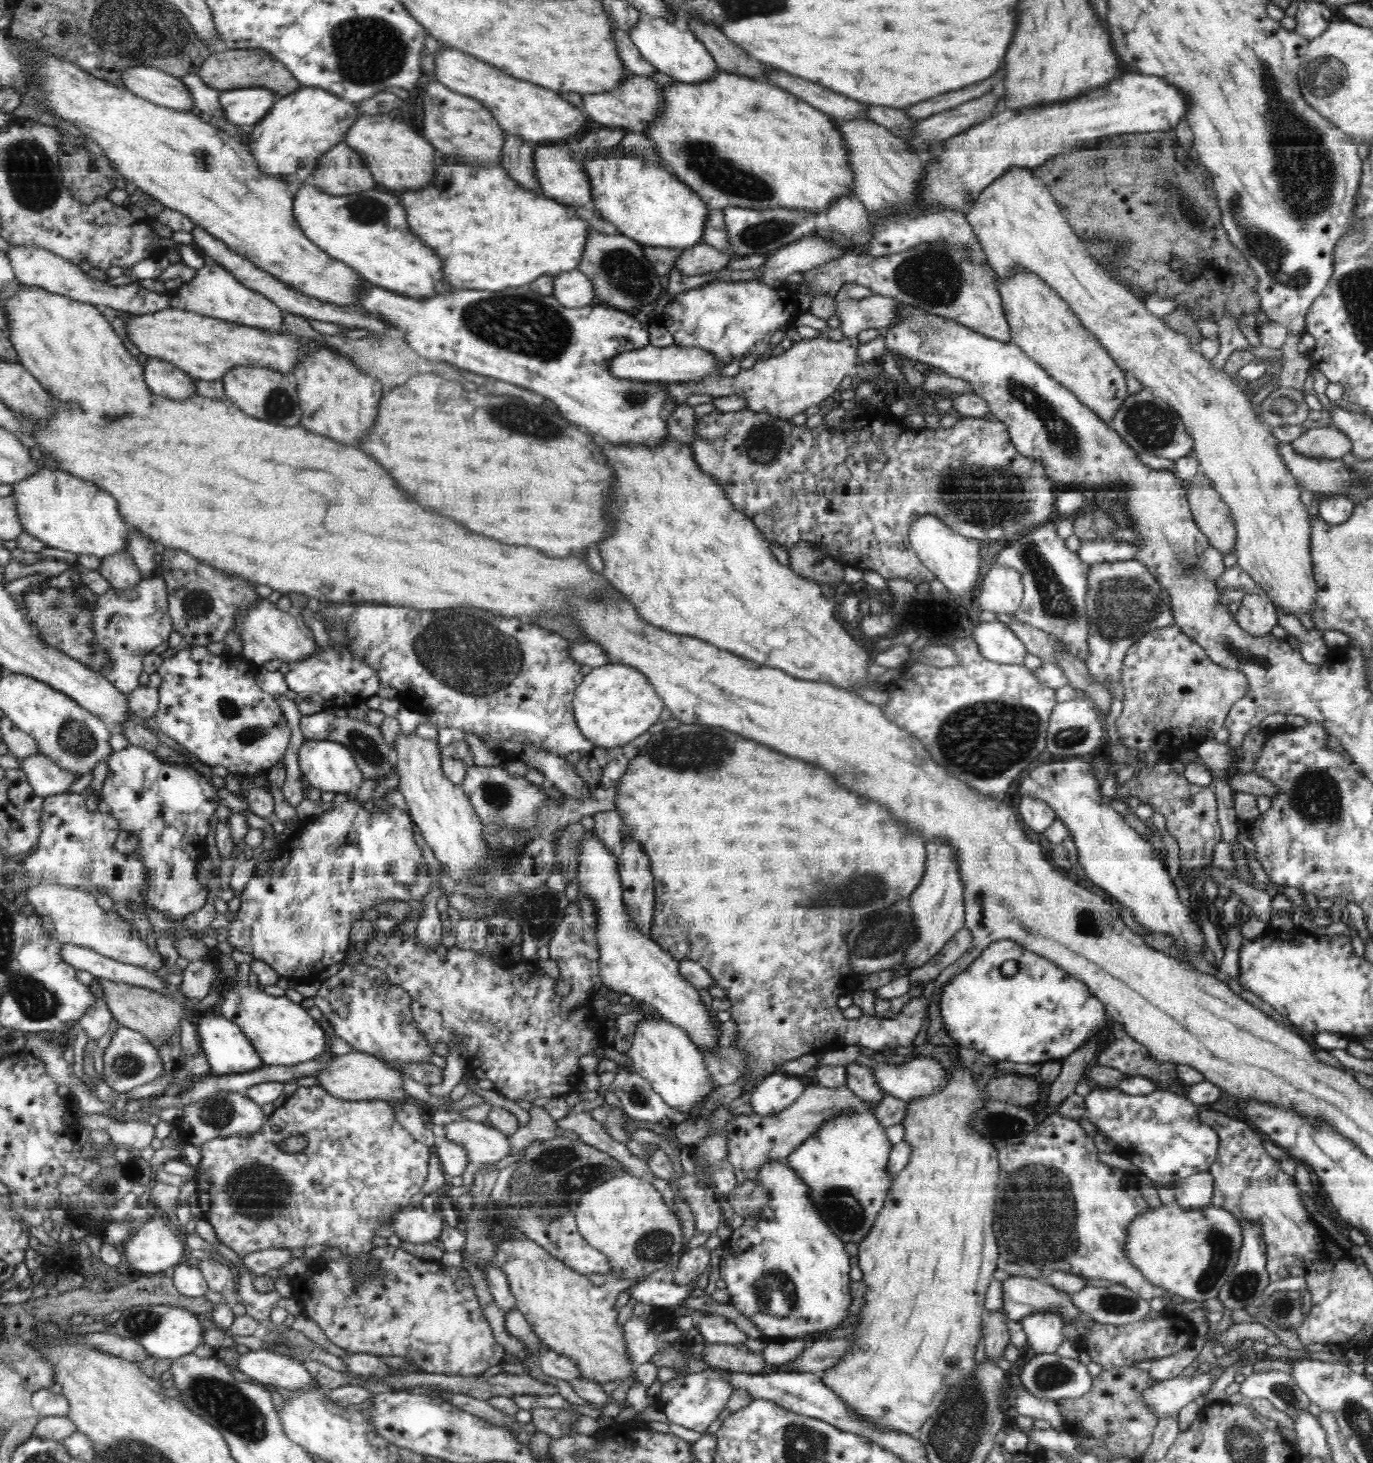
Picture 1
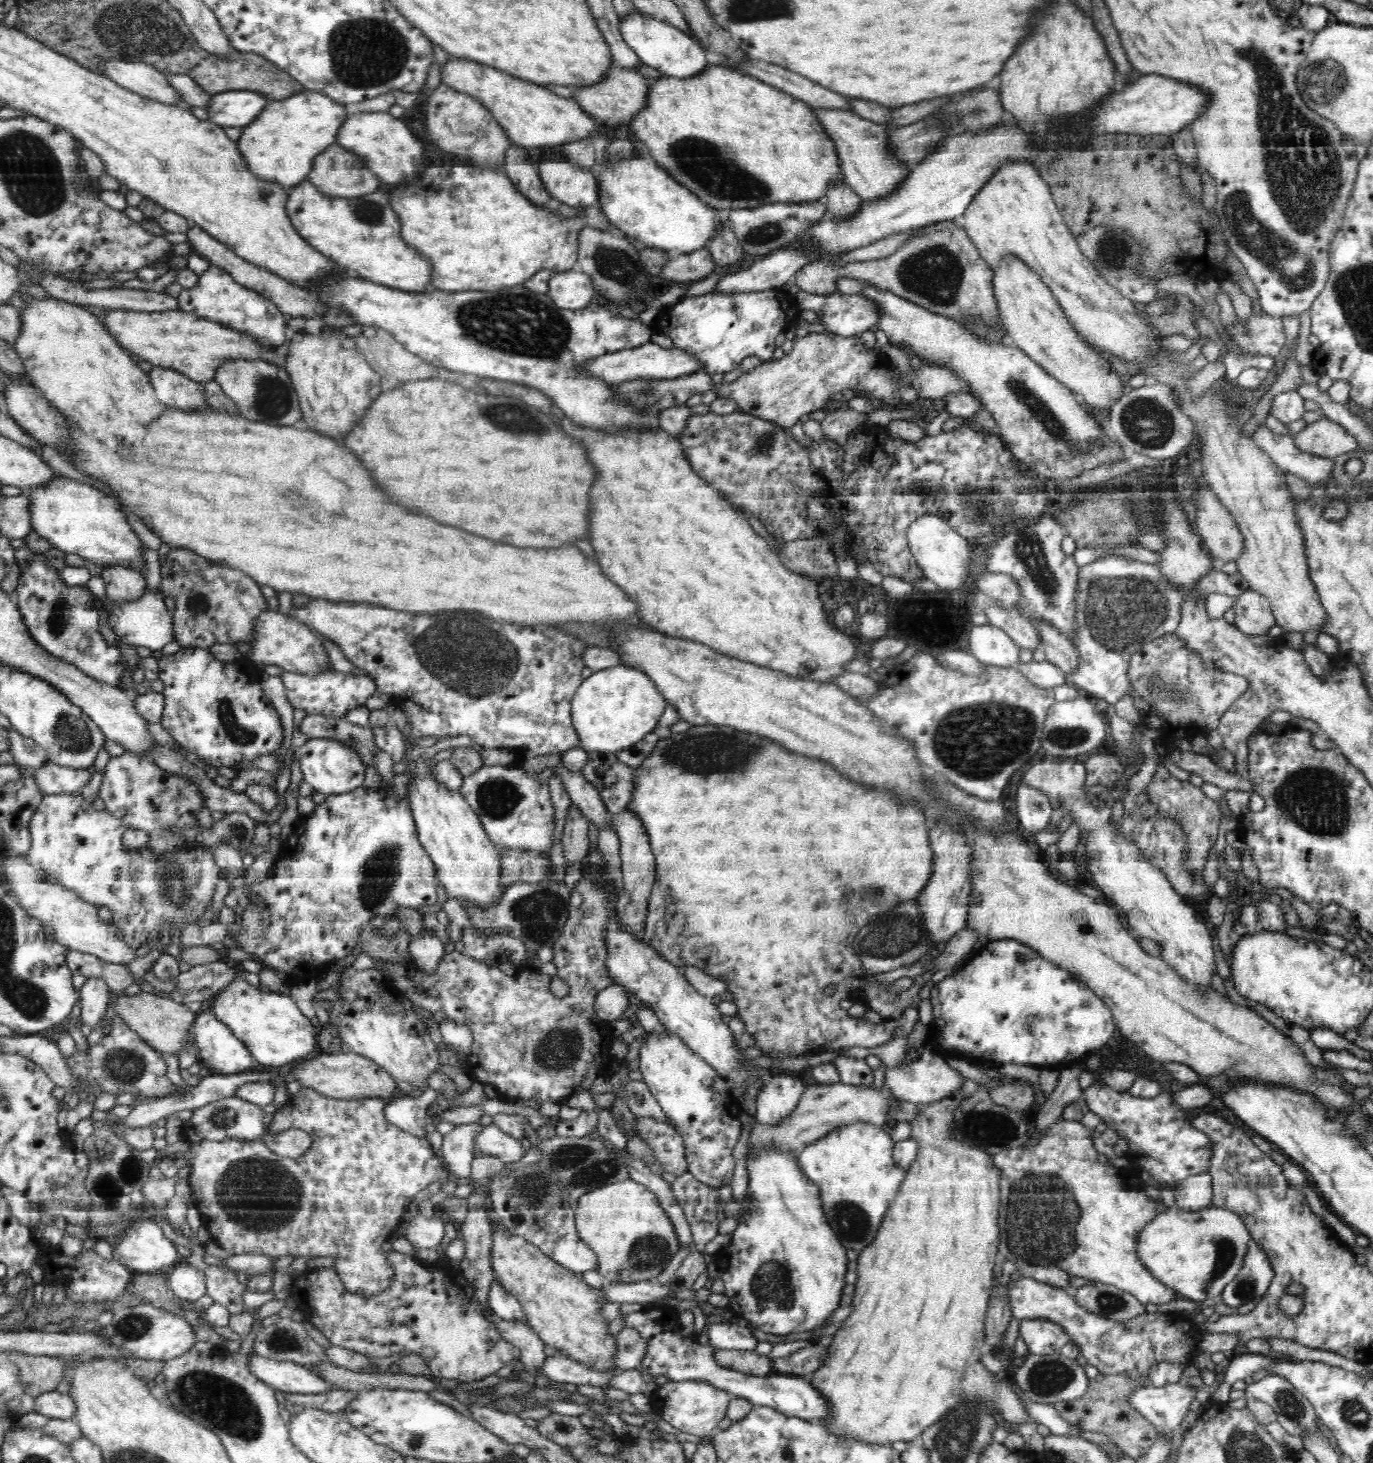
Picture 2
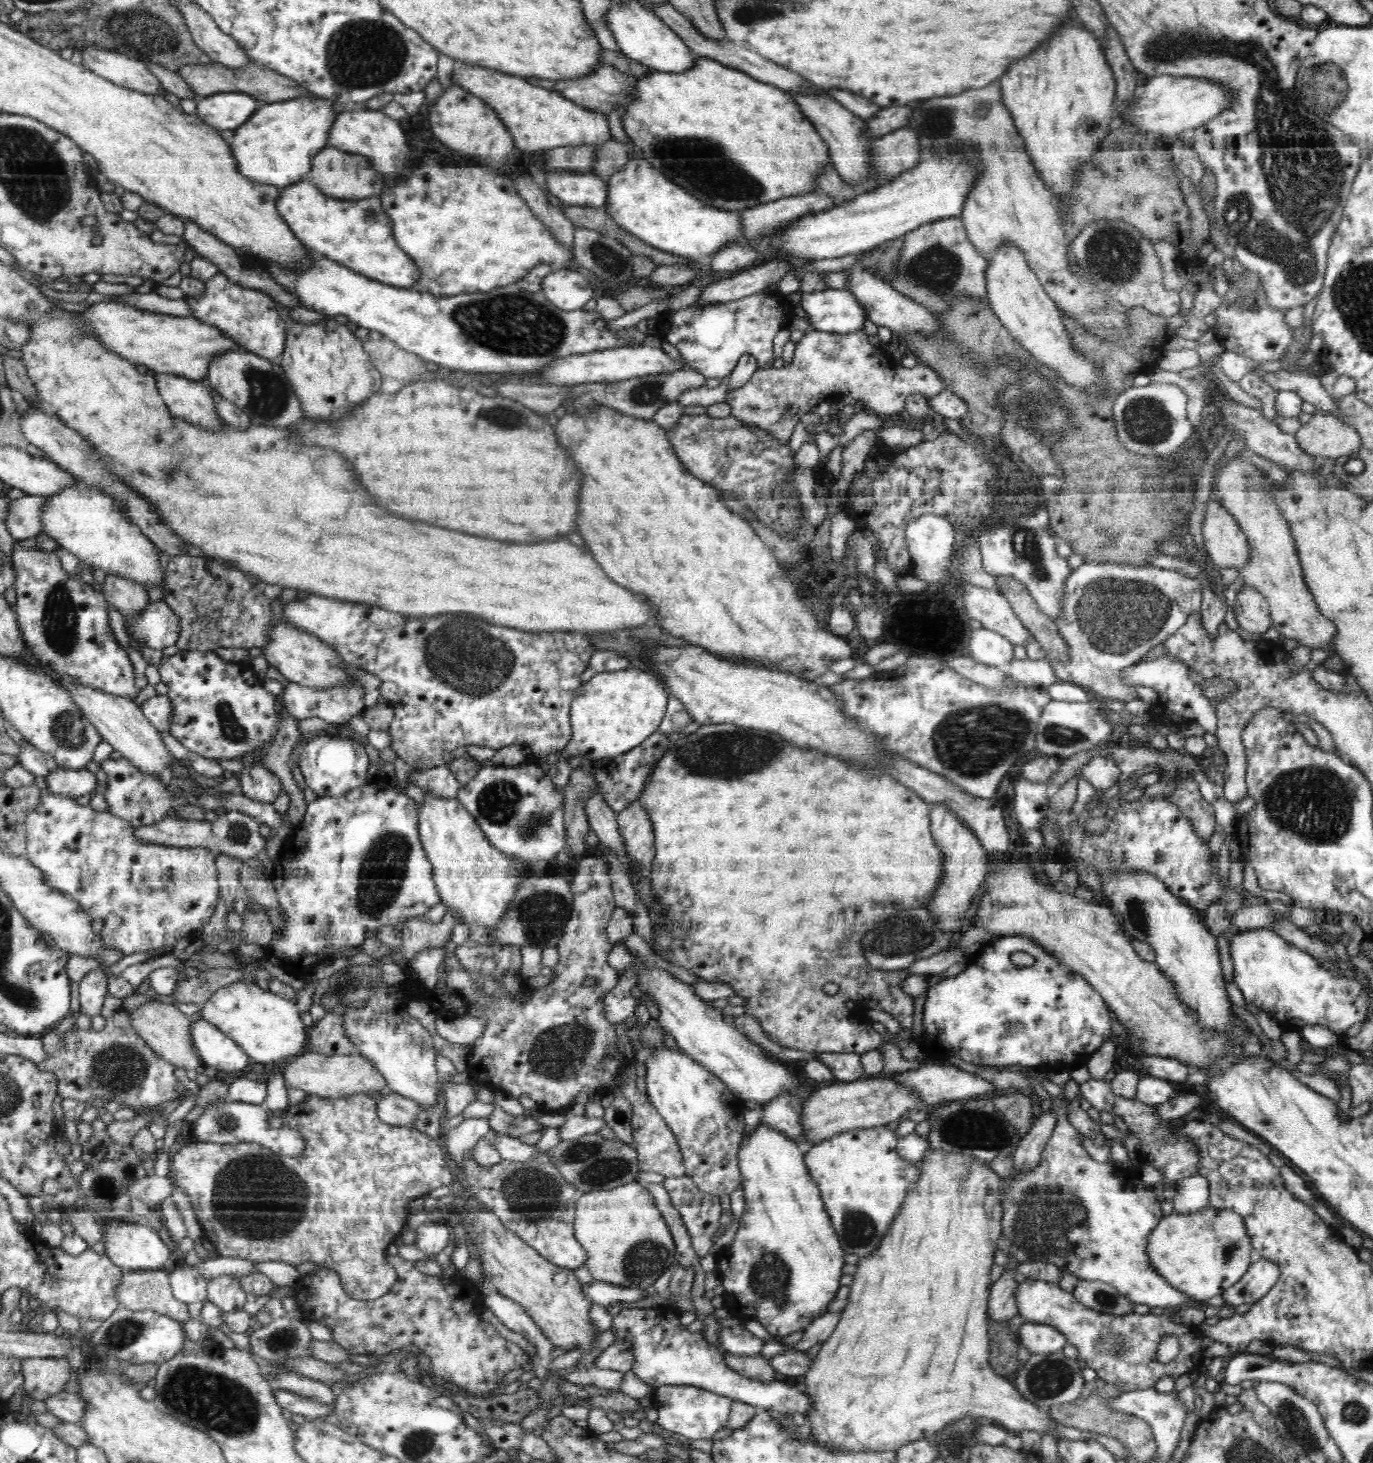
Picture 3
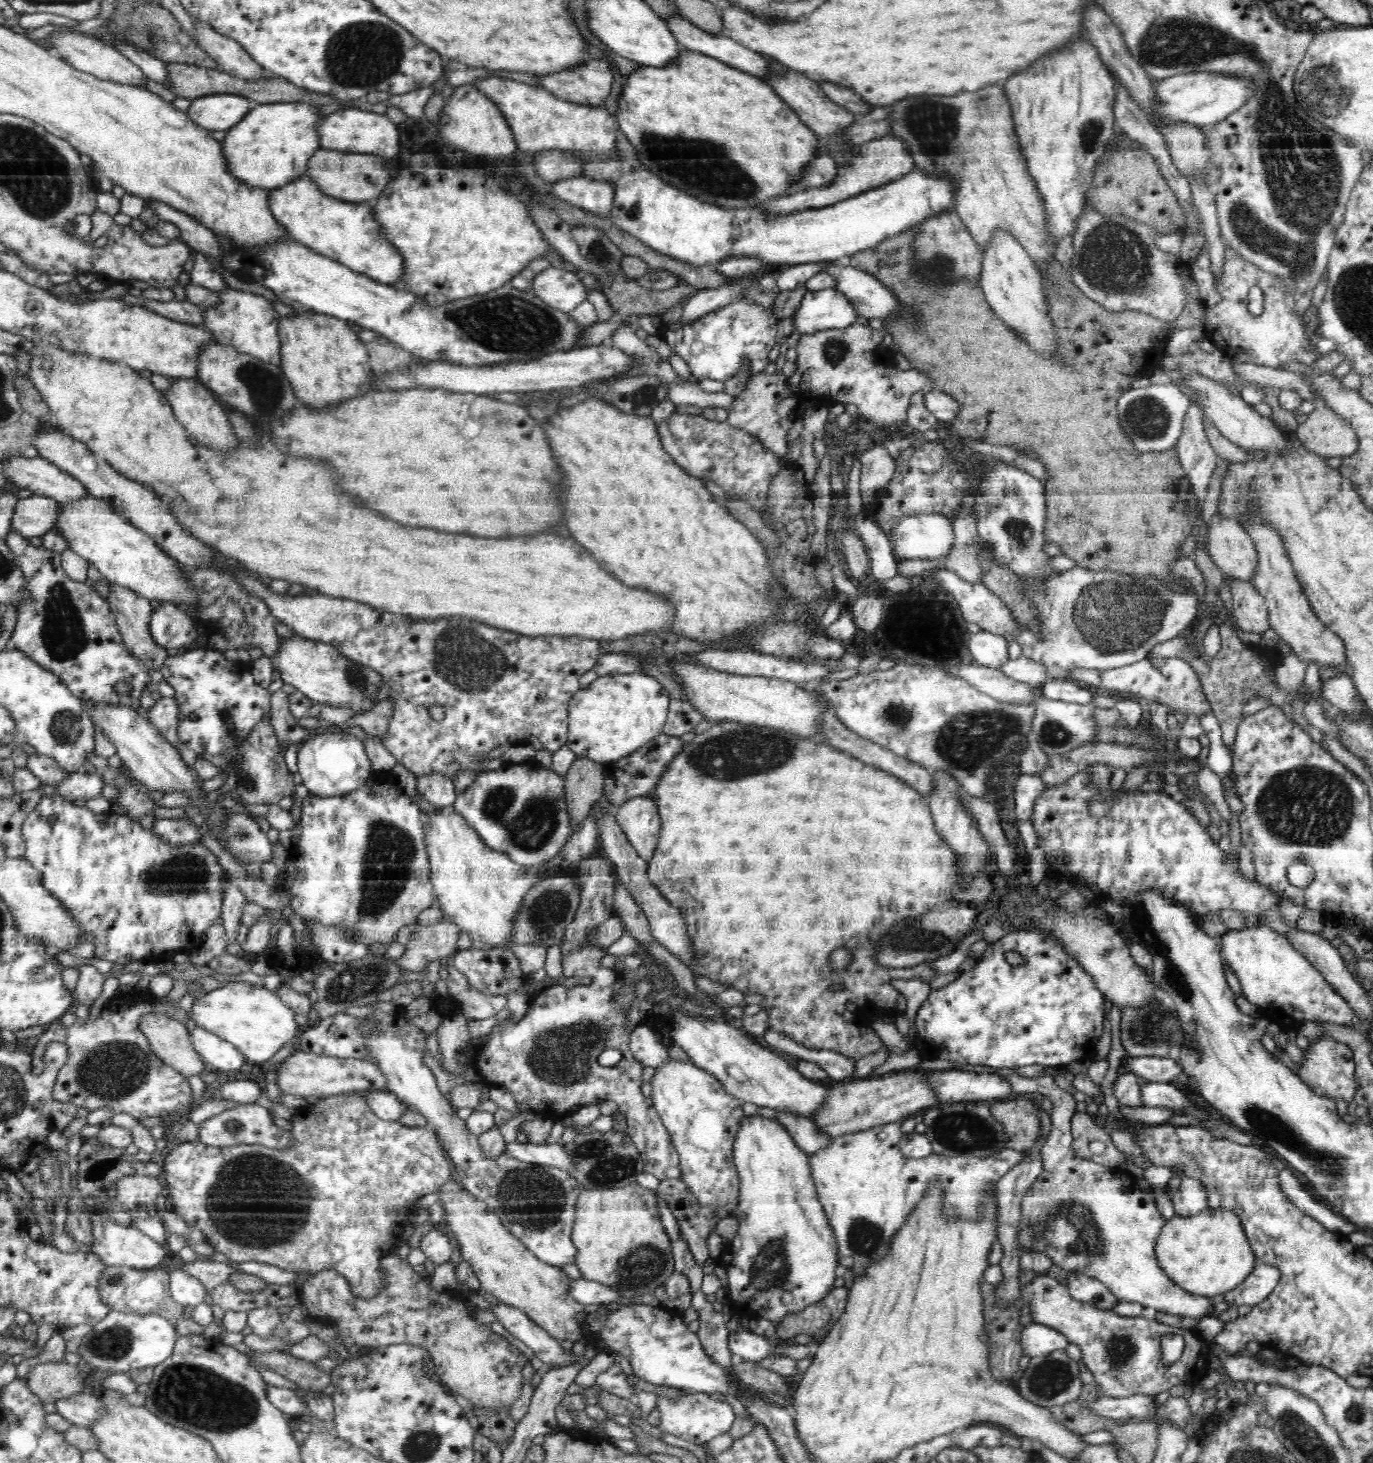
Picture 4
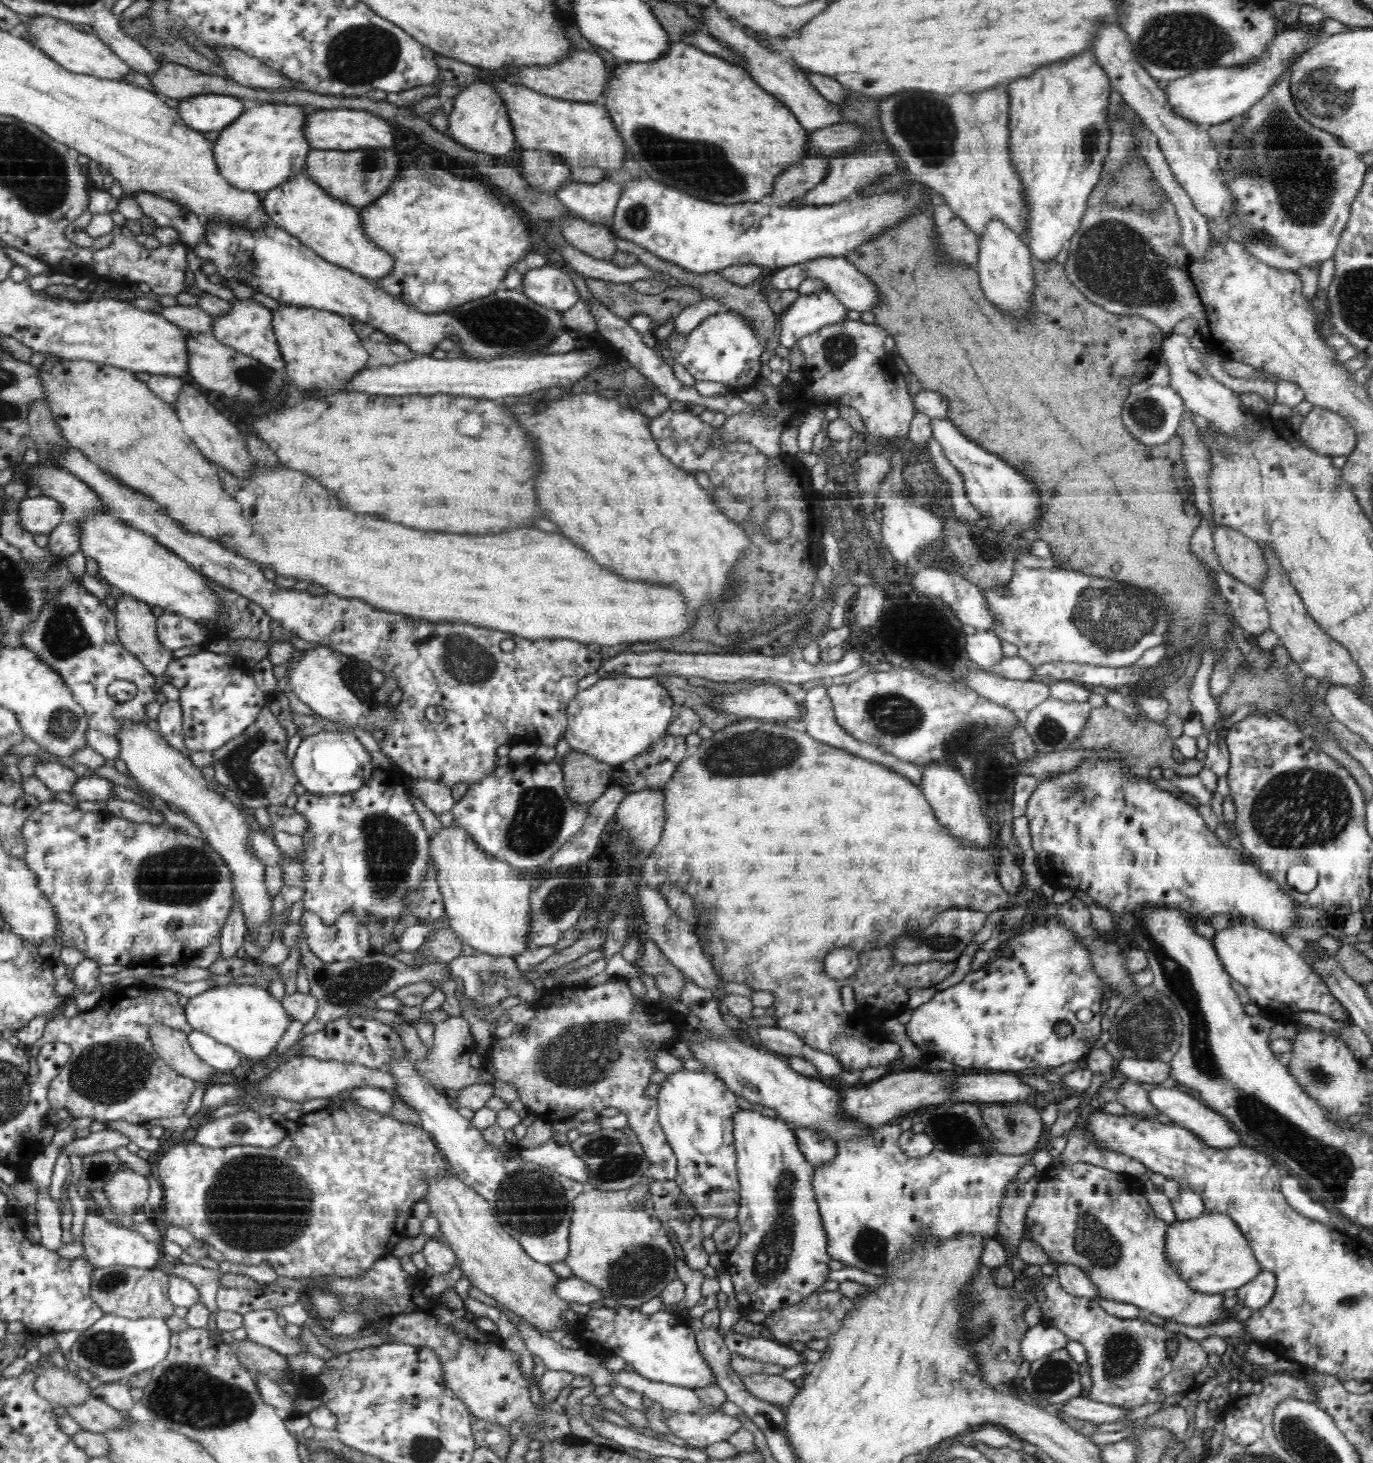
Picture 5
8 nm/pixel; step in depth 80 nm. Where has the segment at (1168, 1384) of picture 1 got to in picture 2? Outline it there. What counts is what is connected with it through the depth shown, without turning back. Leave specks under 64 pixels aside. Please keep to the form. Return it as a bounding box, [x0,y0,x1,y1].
[1130,1381,1197,1438]

